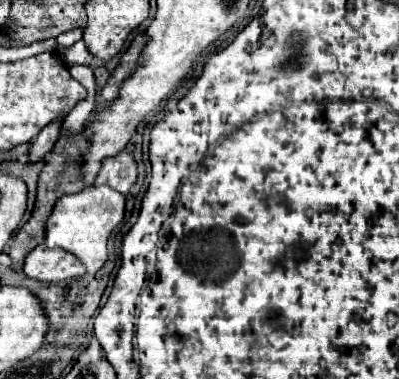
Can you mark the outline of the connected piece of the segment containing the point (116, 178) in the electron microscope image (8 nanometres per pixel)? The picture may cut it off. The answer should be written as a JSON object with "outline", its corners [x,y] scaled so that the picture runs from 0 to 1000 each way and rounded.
{"outline":[[[303,398],[303,404],[288,409],[288,414],[258,420],[253,451],[248,451],[248,462],[238,467],[238,493],[273,488],[273,493],[283,493],[288,504],[318,515],[318,504],[328,499],[328,488],[338,483],[338,472],[343,472],[338,420],[333,420],[318,398]]]}

